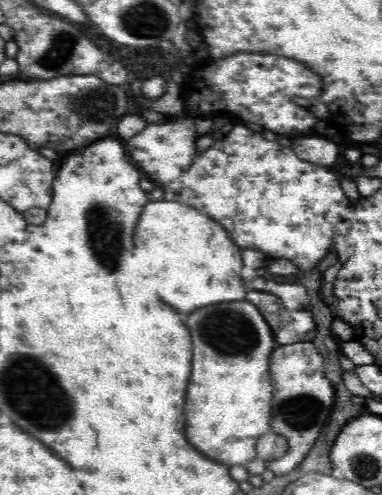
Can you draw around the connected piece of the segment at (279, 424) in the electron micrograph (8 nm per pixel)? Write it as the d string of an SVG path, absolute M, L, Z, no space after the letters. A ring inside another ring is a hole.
M313 341L310 342L296 342L294 344L277 345L272 352L269 360L269 374L273 380L273 399L272 399L272 412L271 412L271 427L270 432L284 437L287 443L287 451L284 456L275 458L275 460L265 461L266 468L270 472L274 472L276 476L292 472L296 466L308 456L312 450L314 443L320 438L322 434L322 427L326 418L332 412L330 400L333 398L333 386L331 382L325 377L323 372L323 358L317 351Z

